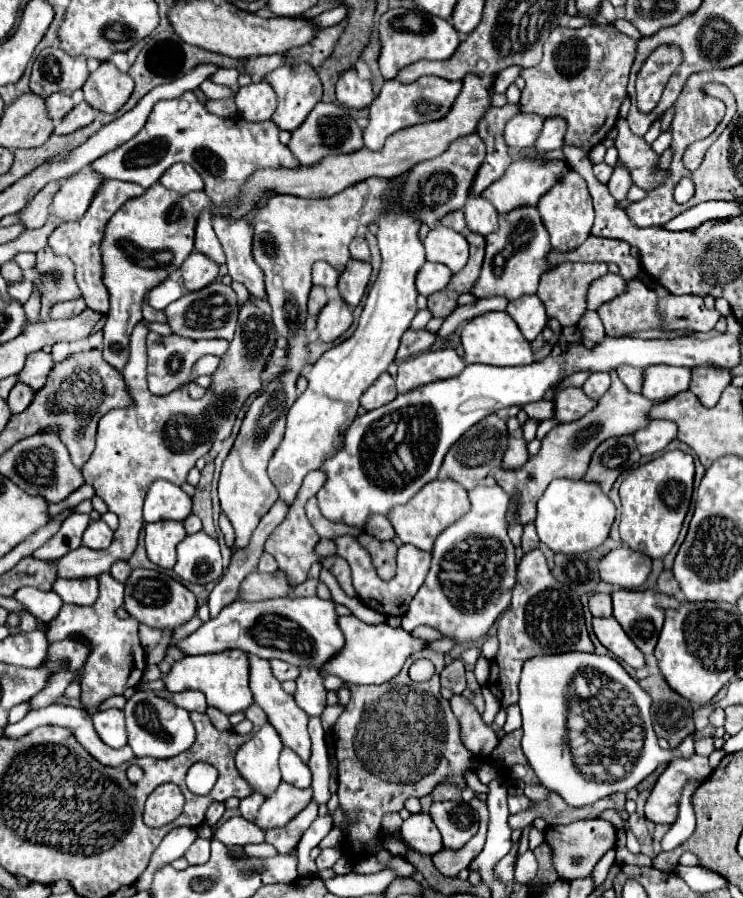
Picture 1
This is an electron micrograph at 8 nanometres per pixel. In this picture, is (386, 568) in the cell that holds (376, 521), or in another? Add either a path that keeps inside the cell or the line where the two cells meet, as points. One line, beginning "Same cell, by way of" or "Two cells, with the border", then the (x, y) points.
Two cells, with the border (365, 532), (368, 532), (370, 535), (373, 535), (374, 537), (376, 537), (376, 539), (392, 540)

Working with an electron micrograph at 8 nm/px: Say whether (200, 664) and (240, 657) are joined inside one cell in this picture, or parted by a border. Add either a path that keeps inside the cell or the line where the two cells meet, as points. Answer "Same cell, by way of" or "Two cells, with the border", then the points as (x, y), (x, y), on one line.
Same cell, by way of (223, 663)

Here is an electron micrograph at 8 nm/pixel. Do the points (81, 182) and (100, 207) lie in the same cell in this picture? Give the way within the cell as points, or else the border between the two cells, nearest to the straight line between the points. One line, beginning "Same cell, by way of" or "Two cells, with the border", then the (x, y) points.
Two cells, with the border (61, 222), (74, 222), (80, 220), (86, 214), (96, 191), (99, 190), (99, 186), (103, 183), (103, 179)

